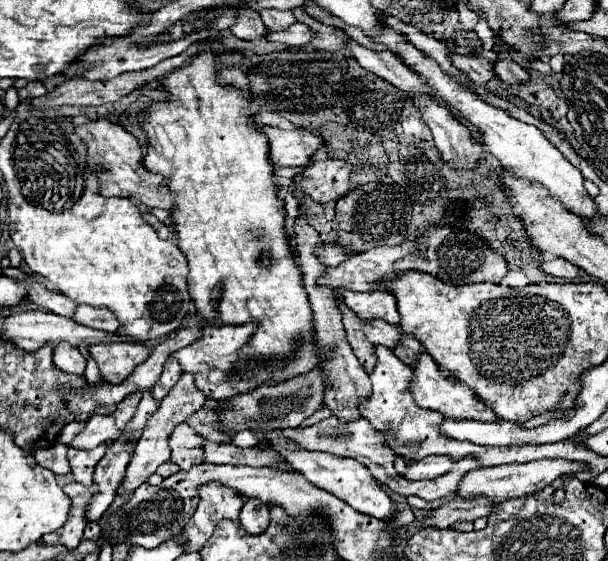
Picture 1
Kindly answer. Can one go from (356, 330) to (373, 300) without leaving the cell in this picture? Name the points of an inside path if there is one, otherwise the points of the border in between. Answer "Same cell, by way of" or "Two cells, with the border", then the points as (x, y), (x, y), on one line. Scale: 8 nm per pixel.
Two cells, with the border (339, 308), (344, 304), (363, 322), (381, 319), (390, 325), (398, 327)

